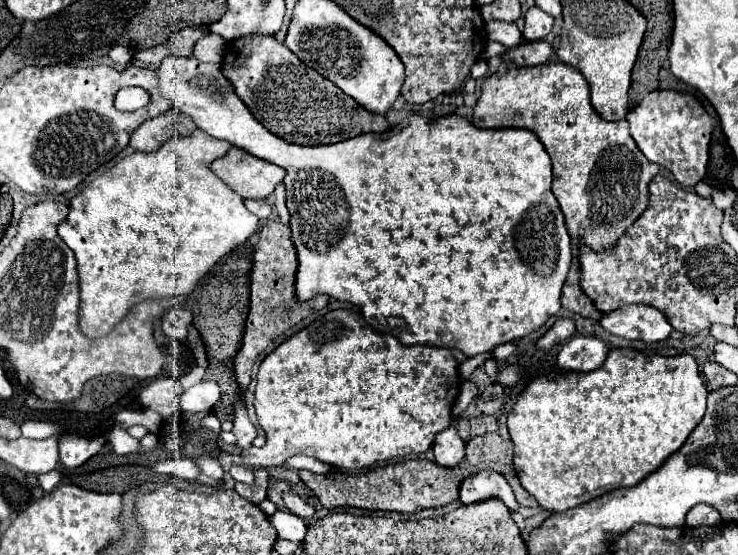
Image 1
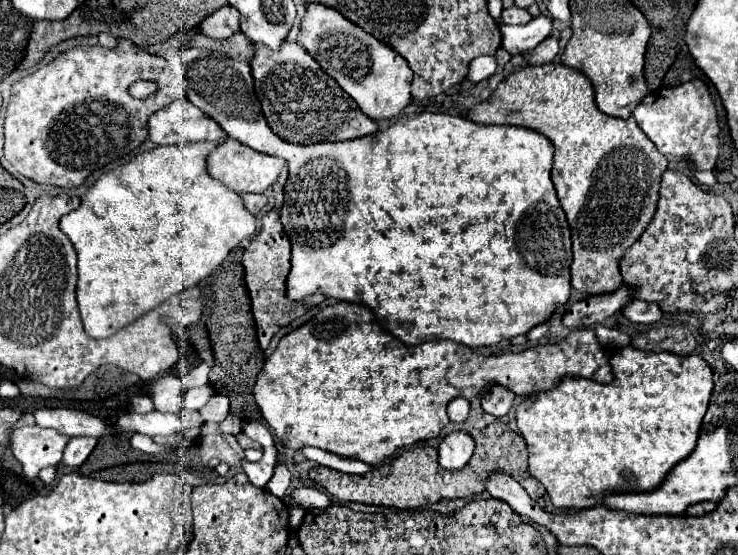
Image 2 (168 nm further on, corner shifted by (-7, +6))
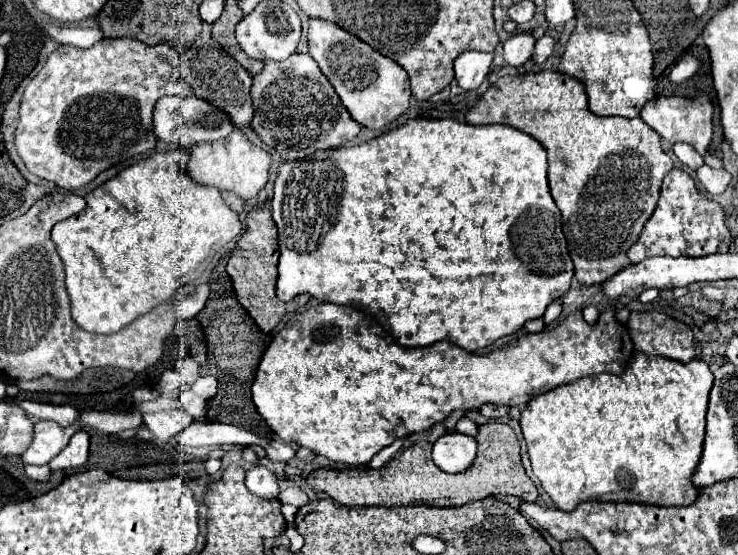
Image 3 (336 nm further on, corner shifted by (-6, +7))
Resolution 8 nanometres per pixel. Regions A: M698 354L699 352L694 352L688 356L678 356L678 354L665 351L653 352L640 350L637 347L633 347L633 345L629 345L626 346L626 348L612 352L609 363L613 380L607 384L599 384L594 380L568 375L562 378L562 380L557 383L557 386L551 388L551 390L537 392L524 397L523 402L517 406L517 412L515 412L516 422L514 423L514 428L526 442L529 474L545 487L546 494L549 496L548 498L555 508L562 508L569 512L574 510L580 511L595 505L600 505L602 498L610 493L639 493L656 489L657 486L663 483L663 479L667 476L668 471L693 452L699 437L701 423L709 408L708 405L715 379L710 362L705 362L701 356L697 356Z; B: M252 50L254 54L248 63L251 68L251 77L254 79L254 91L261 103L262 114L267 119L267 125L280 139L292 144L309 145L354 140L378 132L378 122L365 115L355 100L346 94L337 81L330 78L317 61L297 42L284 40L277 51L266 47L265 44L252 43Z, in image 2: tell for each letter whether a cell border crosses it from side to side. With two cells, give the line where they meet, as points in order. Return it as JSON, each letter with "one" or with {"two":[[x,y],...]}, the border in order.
{"A":"one","B":"one"}

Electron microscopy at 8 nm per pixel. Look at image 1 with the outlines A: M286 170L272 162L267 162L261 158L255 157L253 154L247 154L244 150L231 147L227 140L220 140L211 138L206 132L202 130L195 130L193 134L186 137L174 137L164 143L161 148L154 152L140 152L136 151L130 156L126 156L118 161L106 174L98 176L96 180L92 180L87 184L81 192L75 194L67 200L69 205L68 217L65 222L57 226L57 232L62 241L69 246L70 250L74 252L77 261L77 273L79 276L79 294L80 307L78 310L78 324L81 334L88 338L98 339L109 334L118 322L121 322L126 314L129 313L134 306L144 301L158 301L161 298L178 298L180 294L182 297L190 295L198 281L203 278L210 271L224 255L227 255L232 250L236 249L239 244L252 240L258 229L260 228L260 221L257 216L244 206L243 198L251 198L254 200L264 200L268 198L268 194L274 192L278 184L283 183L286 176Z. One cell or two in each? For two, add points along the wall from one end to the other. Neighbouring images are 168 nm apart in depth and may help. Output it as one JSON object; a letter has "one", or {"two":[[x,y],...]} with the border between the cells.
{"A":{"two":[[231,147],[214,159],[209,164],[209,167],[242,198]]}}

